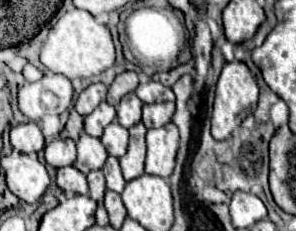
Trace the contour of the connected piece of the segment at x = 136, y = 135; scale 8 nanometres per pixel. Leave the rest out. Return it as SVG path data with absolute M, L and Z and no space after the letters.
M138 123L138 125L130 127L128 131L130 131L130 145L128 145L126 155L120 159L120 167L122 167L124 179L132 181L132 179L136 179L144 173L144 157L146 157L144 135L146 135L146 127L142 123Z

